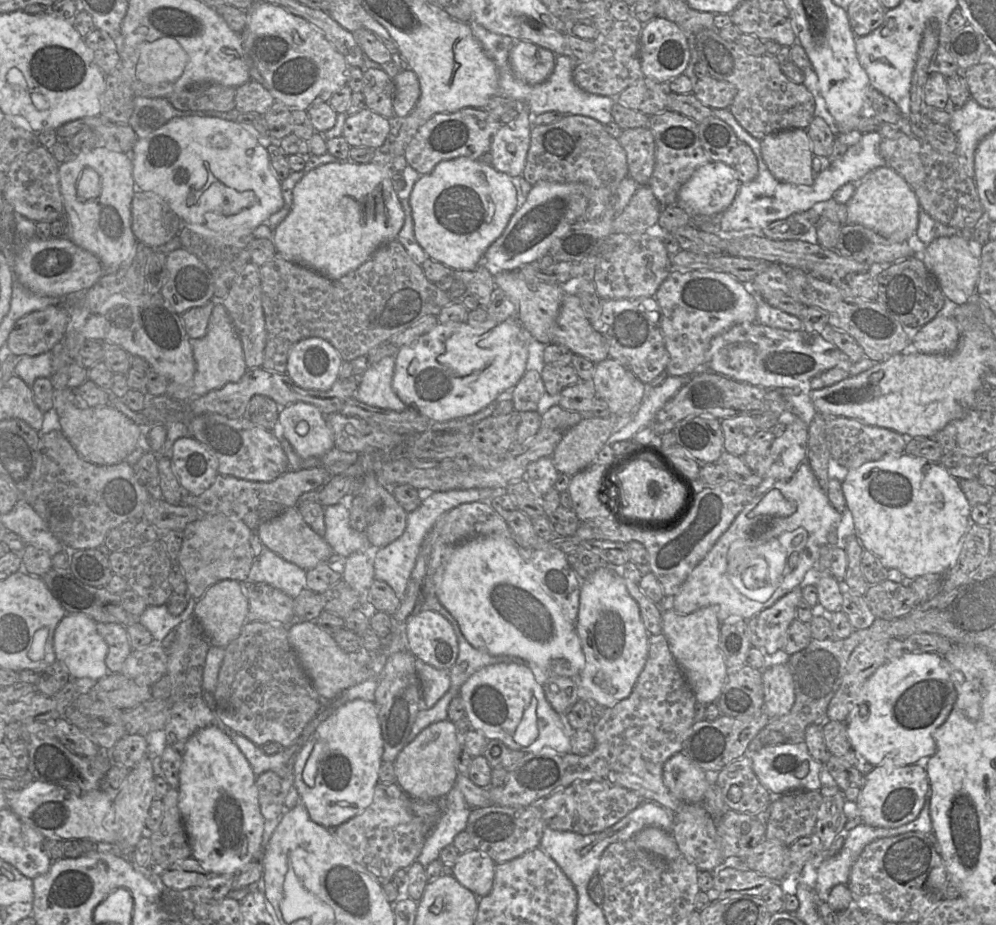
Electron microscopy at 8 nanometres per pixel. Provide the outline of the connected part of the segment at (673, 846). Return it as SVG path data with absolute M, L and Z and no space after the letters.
M645 827L632 839L642 849L667 861L673 861L682 855L673 834L658 827Z

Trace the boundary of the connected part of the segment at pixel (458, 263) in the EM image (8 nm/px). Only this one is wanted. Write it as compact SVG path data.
M458 157L439 162L434 169L414 184L409 204L416 241L431 259L452 270L473 270L479 264L487 266L484 254L504 232L517 211L517 192L510 176L492 165L469 157Z

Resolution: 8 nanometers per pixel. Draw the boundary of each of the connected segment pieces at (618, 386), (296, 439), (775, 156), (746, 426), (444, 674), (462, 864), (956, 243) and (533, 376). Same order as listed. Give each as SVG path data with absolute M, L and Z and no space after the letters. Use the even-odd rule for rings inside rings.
M610 357L595 364L592 387L595 397L605 401L615 415L632 410L636 413L646 393L646 384Z
M295 402L281 406L279 423L284 437L301 459L321 458L335 447L325 415L312 404Z
M796 128L771 133L760 140L761 153L771 174L783 183L811 185L814 181L812 169L812 145L807 130Z
M736 416L720 421L724 434L724 451L743 457L750 442L758 431L751 416Z
M416 658L416 670L421 681L421 696L426 708L432 708L450 687L450 670L440 670Z
M474 849L458 856L453 877L478 898L484 897L492 890L495 866L488 854Z
M953 235L933 240L926 246L922 254L922 261L937 280L947 300L962 305L975 295L980 271L980 259L973 255L968 241L964 238Z
M527 370L513 388L514 410L518 412L536 411L545 393L546 389L541 374L535 370Z

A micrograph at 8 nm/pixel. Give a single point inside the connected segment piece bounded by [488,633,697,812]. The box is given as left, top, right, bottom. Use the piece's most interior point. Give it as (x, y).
(634, 738)

